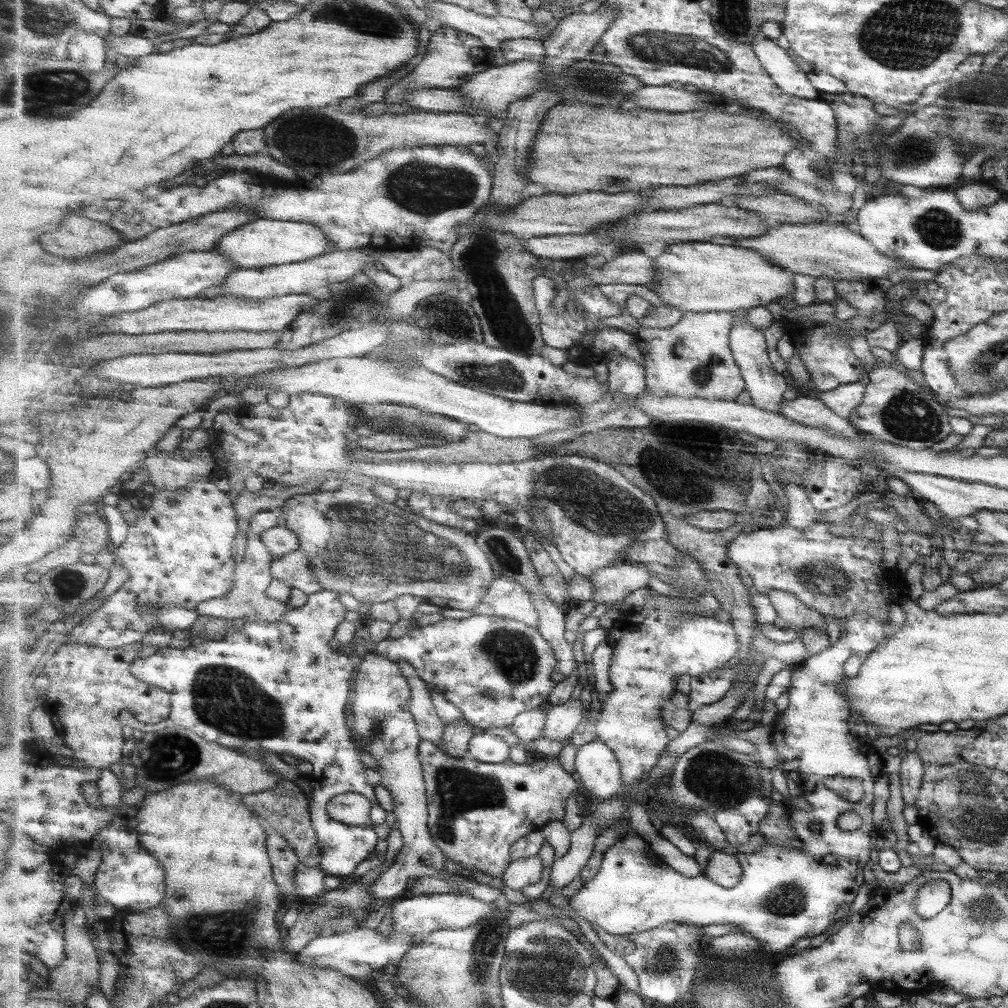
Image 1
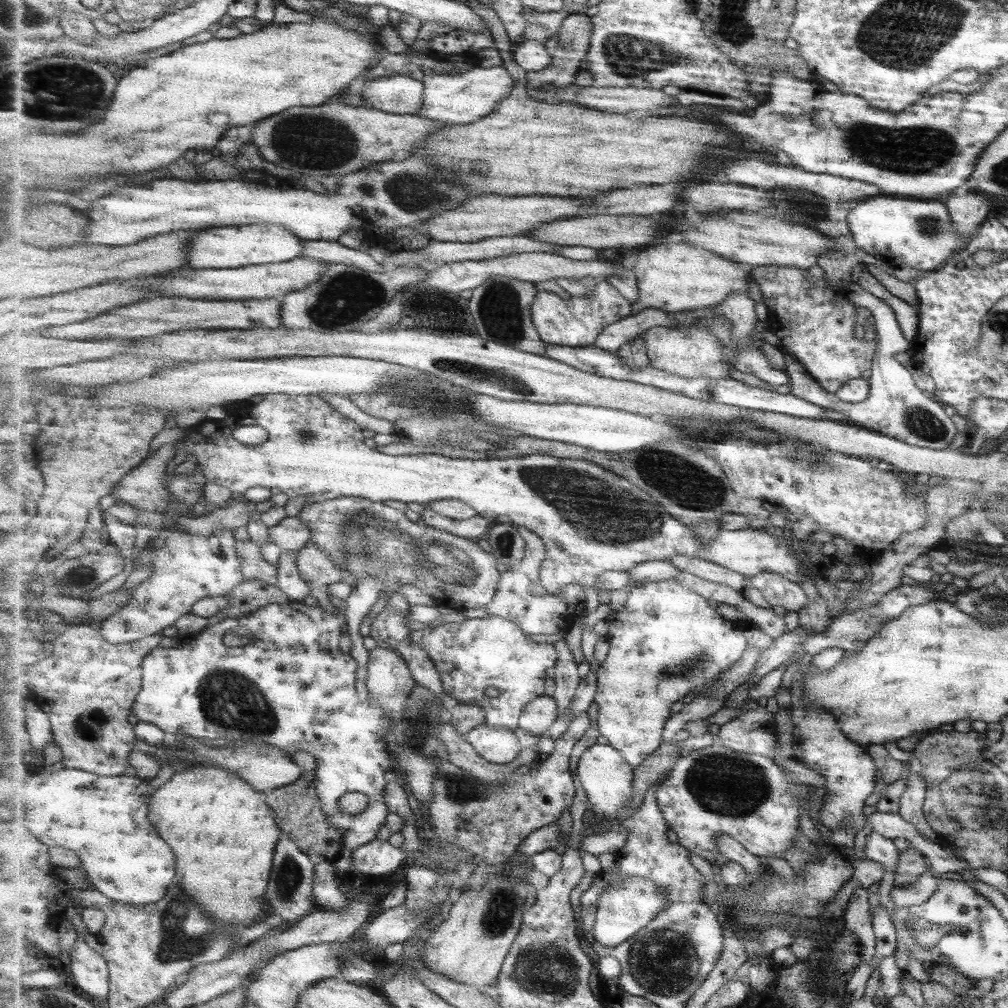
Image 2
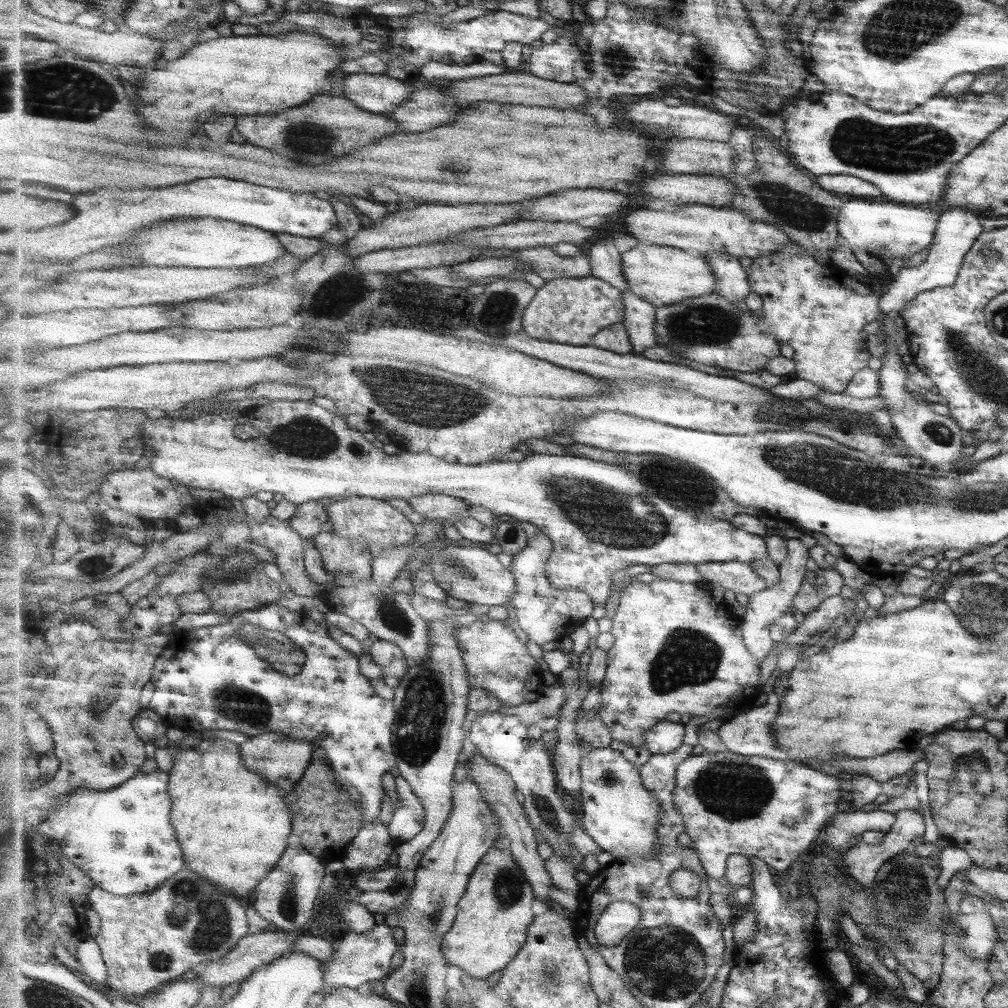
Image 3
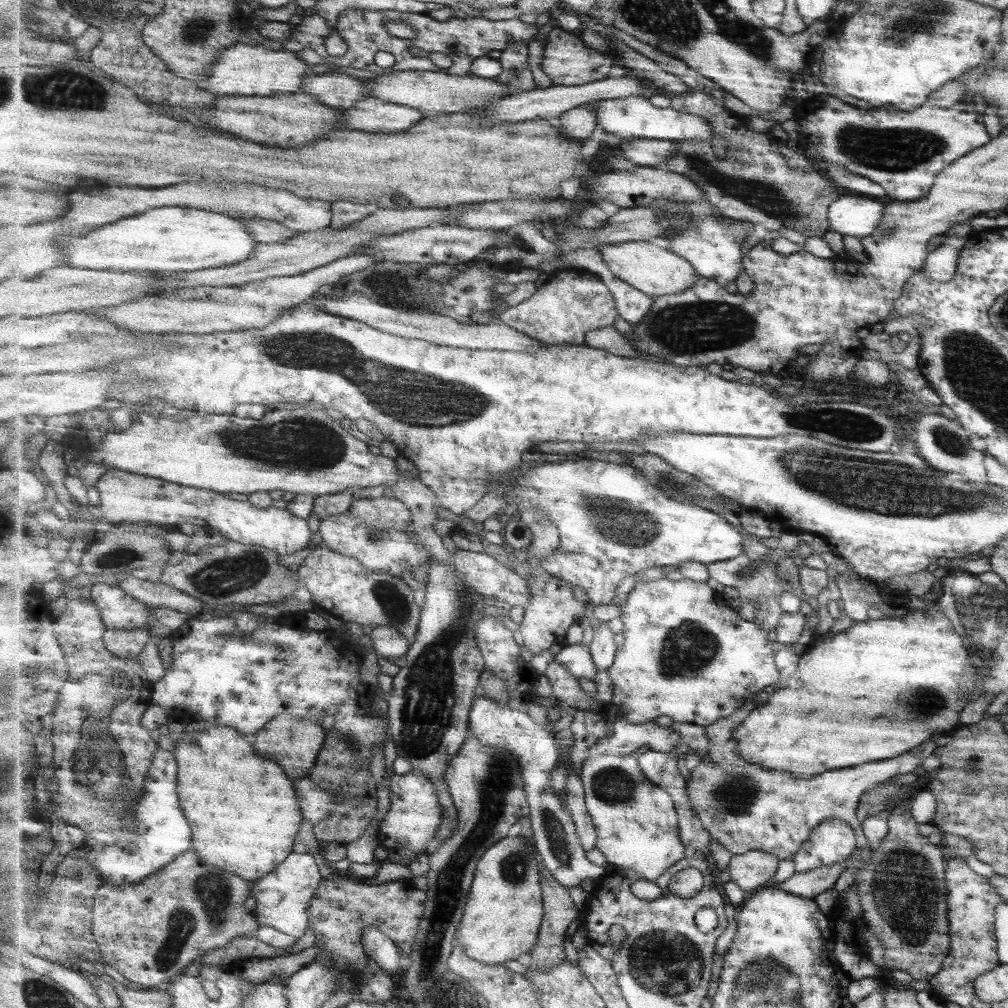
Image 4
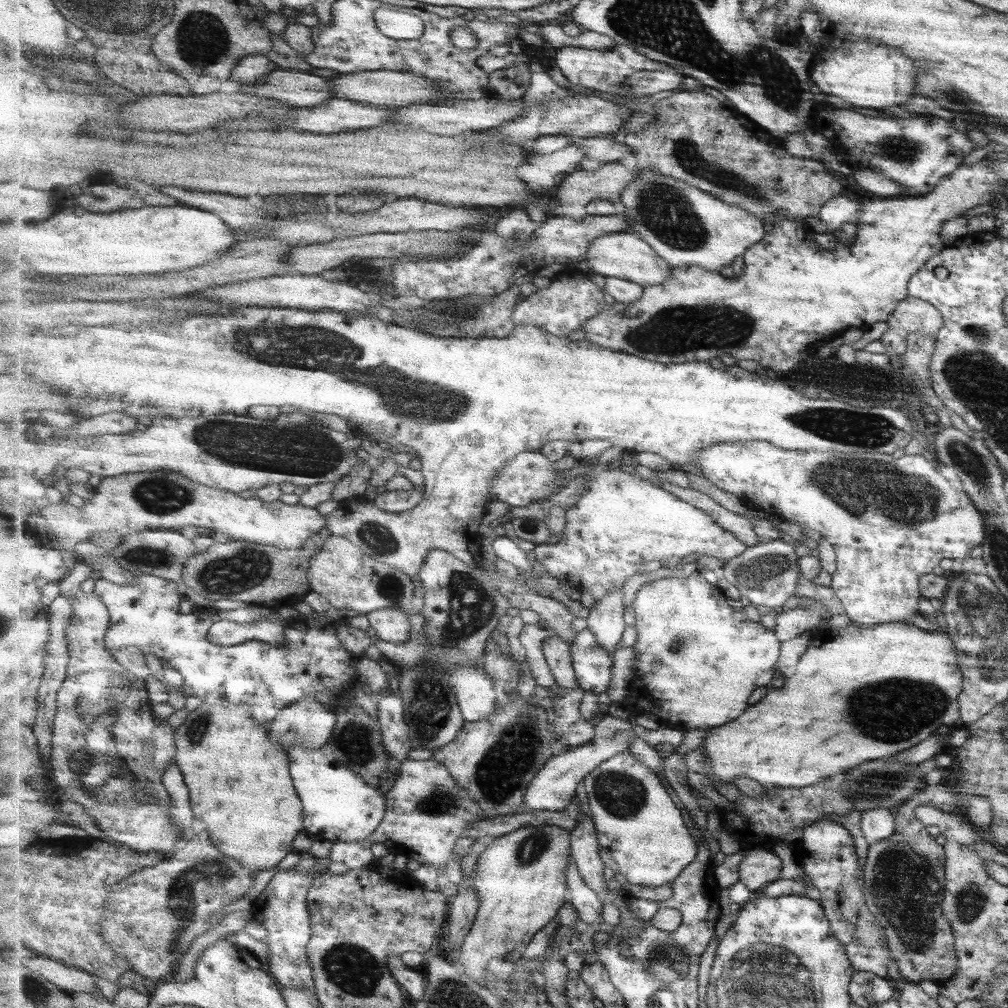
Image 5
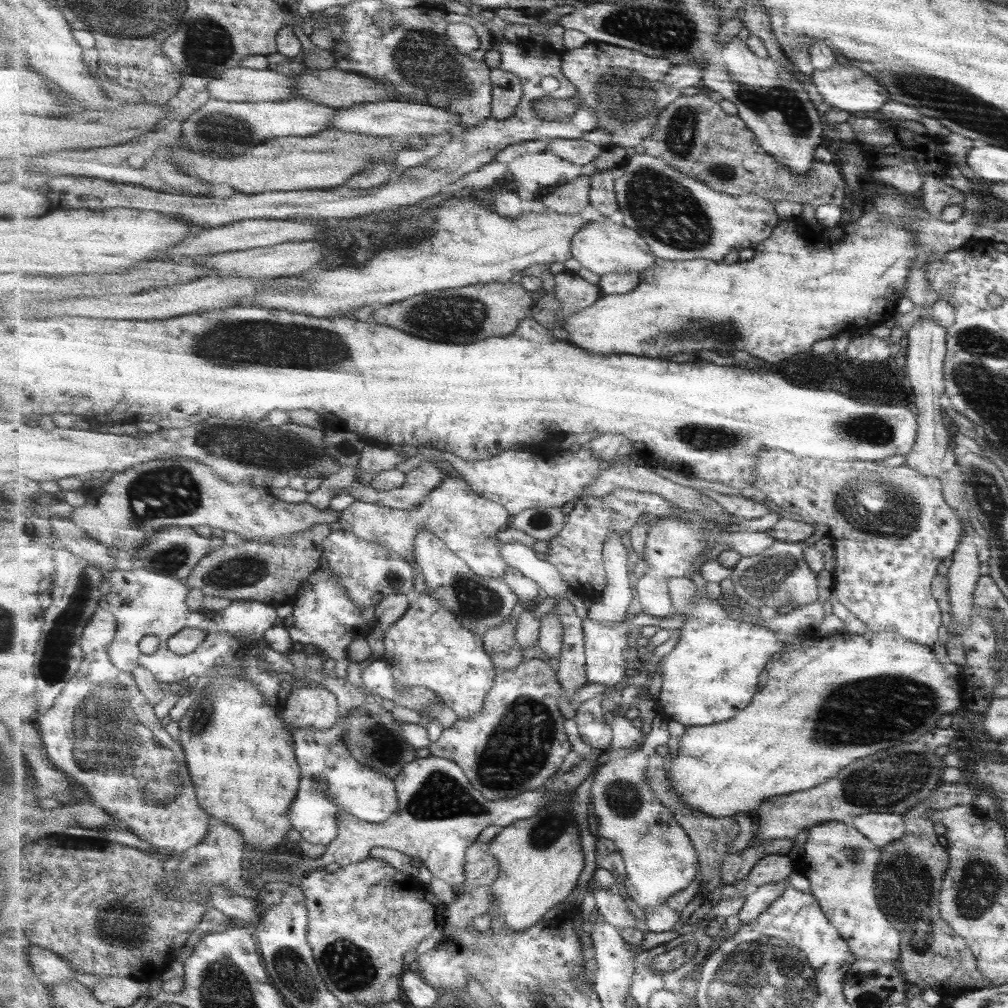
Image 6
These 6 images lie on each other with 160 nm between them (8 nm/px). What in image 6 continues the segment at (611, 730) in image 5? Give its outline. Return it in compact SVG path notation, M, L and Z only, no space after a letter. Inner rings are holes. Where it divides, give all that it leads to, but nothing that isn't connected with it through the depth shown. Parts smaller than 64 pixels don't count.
M599 751L582 758L569 771L559 771L553 775L539 792L525 792L511 800L489 801L471 785L459 764L446 760L446 757L418 757L407 764L395 779L399 792L397 816L391 816L391 819L379 825L367 825L348 811L340 810L337 815L338 836L317 859L319 868L331 862L345 867L374 856L374 850L395 849L407 856L419 858L429 871L437 878L443 878L459 894L466 882L467 849L479 838L481 830L489 826L505 828L521 820L531 819L542 808L551 805L557 795L579 789L591 773L595 773L595 766L602 758L604 754Z

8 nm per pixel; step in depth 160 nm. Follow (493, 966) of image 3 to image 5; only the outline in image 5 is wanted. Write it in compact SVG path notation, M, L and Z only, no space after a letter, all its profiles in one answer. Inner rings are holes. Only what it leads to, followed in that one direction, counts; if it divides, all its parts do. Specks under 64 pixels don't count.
M555 825L526 827L516 832L501 836L485 849L478 860L473 876L475 891L481 901L475 922L463 941L459 964L466 973L480 985L484 985L484 972L487 962L493 958L506 959L514 950L522 952L524 947L531 944L535 934L543 930L551 920L557 918L559 908L566 902L569 886L565 876L568 860L571 858L571 832Z

